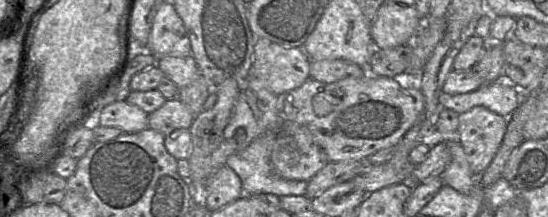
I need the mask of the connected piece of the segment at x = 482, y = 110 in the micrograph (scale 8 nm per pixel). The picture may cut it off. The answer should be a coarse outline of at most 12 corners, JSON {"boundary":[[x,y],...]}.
{"boundary":[[483,106],[458,115],[458,139],[480,176],[508,118]]}

